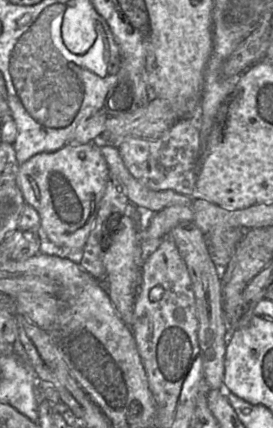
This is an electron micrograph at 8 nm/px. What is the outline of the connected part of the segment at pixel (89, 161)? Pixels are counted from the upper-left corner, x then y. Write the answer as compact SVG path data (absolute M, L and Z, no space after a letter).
M98 141L85 144L68 143L55 152L43 152L31 157L18 168L16 183L25 199L40 216L40 229L47 242L40 251L68 257L80 263L80 256L92 231L100 201L106 189L110 171Z

